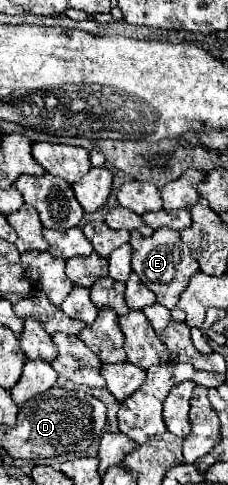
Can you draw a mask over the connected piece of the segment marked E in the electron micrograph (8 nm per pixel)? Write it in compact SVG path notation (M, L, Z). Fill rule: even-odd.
M161 227L151 237L143 237L139 231L131 231L131 247L133 247L133 261L131 267L139 275L139 279L153 289L157 295L157 303L165 305L167 309L175 307L181 291L189 285L189 279L199 271L199 265L187 245L183 243L179 231Z

